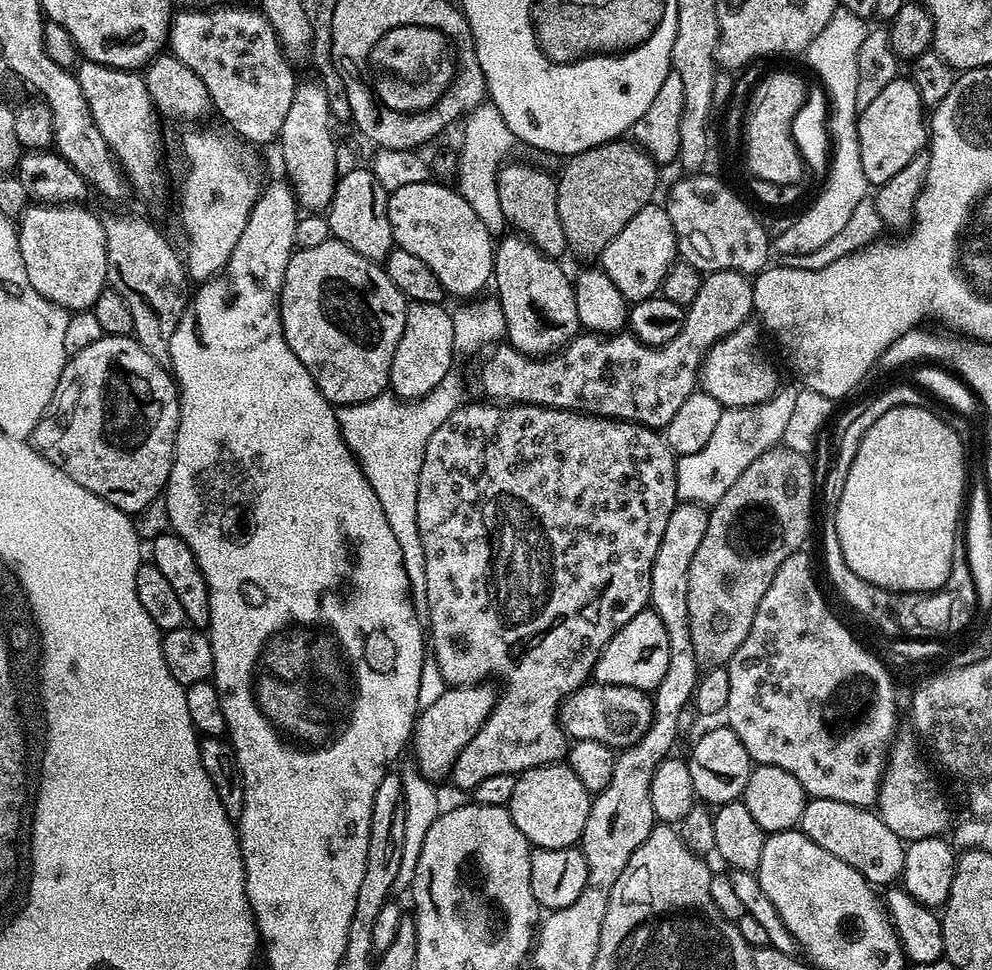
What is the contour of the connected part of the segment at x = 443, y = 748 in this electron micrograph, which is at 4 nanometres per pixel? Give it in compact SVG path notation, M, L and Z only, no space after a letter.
M481 682L477 684L457 684L455 686L448 686L445 687L444 693L442 694L442 698L437 698L437 700L431 704L430 706L424 708L420 713L419 716L415 719L414 723L414 731L411 734L410 740L410 748L416 751L416 764L415 767L418 769L421 776L426 777L426 779L431 780L433 782L439 782L440 779L451 777L452 775L452 767L456 764L456 759L458 758L458 754L462 754L462 750L465 746L468 745L474 738L474 734L478 734L478 730L482 725L486 722L486 718L488 715L492 713L494 710L494 706L496 705L496 701L498 699L498 692L497 689L492 689L493 686L491 683L488 682Z

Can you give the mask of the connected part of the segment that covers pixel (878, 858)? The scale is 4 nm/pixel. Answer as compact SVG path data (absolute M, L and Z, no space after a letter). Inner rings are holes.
M812 798L802 810L798 828L818 842L822 850L830 850L830 854L842 858L846 866L854 866L854 870L873 886L892 886L903 877L905 841L900 840L872 808L834 802L834 798Z

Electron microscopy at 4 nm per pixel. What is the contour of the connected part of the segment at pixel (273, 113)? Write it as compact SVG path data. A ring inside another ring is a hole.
M212 8L207 10L183 10L173 15L170 25L170 52L177 56L202 82L206 82L212 108L217 112L239 139L249 145L268 144L279 137L282 122L294 102L298 76L292 73L293 65L284 56L282 46L276 37L274 26L263 12L248 8Z

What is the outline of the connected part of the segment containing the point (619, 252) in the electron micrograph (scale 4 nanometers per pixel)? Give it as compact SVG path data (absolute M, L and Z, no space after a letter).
M653 202L638 210L638 214L634 214L634 218L630 218L630 222L626 222L618 234L614 234L610 246L606 246L606 250L598 257L599 267L603 268L610 282L622 290L625 300L629 302L657 295L670 266L678 259L670 214L667 207L660 205L659 208L658 204Z

